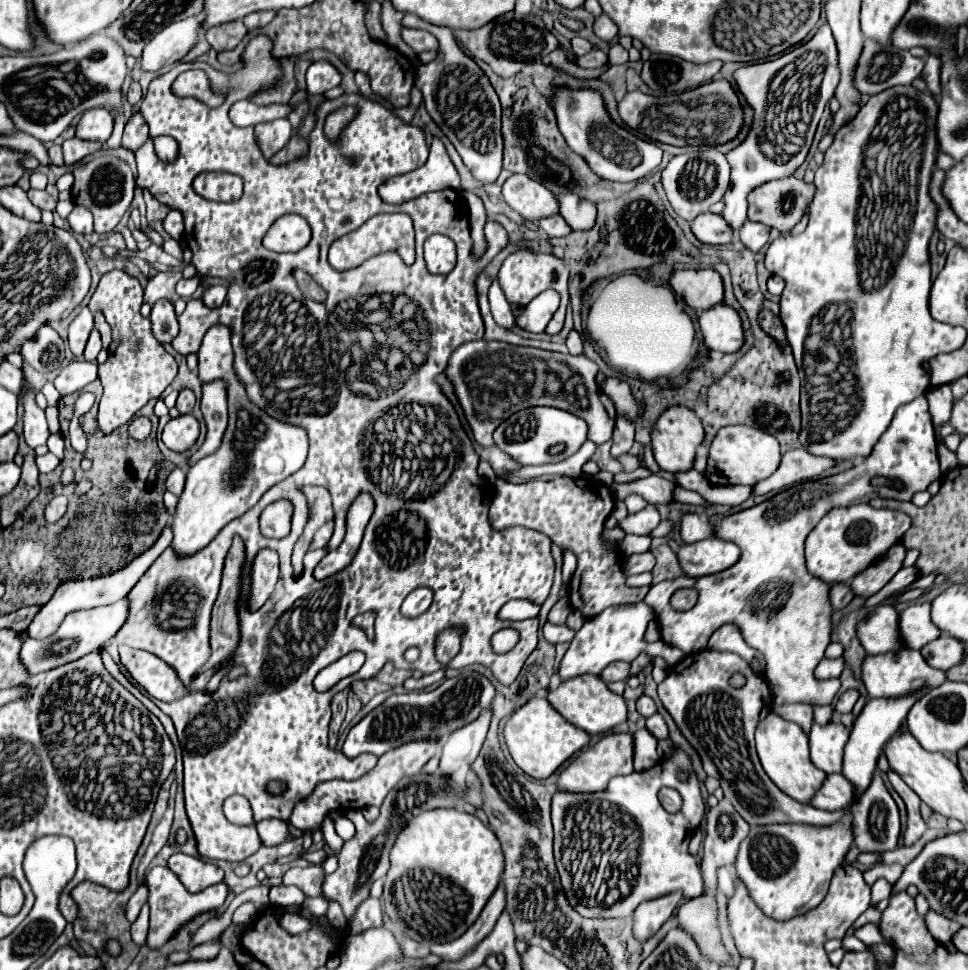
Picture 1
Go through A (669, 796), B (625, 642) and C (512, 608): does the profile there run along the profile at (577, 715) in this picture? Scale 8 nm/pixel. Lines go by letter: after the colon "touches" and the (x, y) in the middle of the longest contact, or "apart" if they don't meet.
A: apart
B: touches (581, 675)
C: apart

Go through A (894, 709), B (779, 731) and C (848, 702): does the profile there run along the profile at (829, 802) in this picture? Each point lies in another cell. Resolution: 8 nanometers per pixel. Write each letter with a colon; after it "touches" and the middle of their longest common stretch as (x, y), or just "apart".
A: touches (851, 781)
B: touches (819, 789)
C: apart

